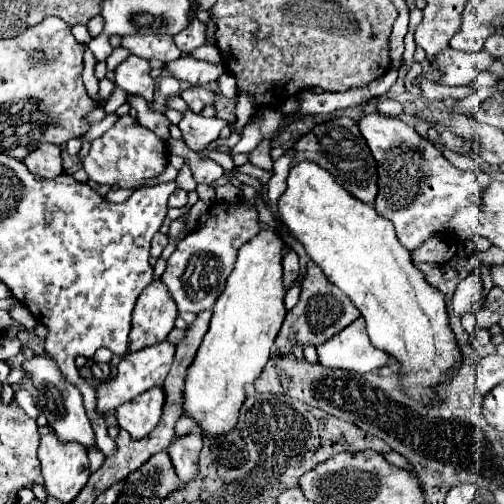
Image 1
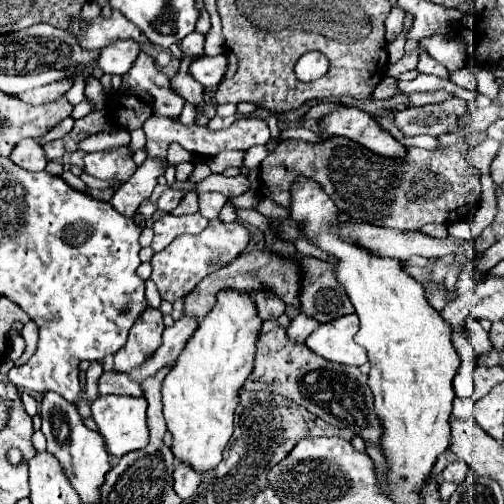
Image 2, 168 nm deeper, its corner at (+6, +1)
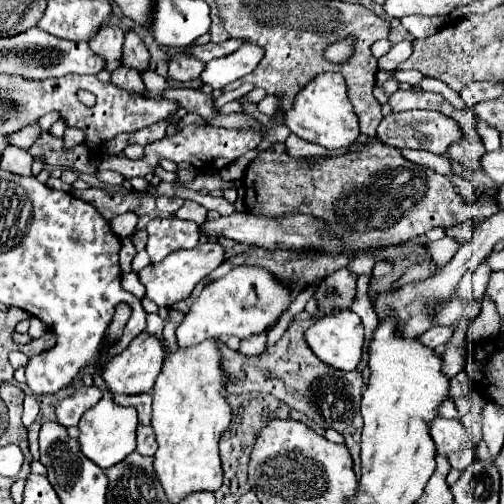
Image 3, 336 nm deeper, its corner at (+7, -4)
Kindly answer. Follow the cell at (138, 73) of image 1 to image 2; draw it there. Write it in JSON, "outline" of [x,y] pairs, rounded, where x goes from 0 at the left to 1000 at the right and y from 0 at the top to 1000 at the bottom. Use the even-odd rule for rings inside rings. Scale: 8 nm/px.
{"outline":[[[234,77],[234,81],[210,89],[210,97],[198,101],[194,129],[206,145],[246,149],[262,133],[262,125],[270,121],[274,101],[278,101],[278,89],[270,81]]]}

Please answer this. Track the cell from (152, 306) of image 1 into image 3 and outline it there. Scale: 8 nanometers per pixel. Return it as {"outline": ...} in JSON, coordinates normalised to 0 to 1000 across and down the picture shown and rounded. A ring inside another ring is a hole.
{"outline":[[[284,655],[260,675],[248,698],[204,730],[204,754],[228,782],[300,778],[323,726],[323,683],[312,667]]]}

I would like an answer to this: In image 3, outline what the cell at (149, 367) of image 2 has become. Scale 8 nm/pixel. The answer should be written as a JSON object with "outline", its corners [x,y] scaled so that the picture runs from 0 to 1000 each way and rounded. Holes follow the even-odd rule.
{"outline":[[[478,528],[474,536],[458,536],[438,556],[427,556],[403,571],[391,599],[379,607],[379,615],[367,623],[367,635],[351,651],[351,687],[375,690],[403,679],[407,671],[490,671],[494,663],[522,659],[546,643],[546,635],[573,611],[577,599],[581,583],[573,567],[554,563],[530,536],[510,528]]]}

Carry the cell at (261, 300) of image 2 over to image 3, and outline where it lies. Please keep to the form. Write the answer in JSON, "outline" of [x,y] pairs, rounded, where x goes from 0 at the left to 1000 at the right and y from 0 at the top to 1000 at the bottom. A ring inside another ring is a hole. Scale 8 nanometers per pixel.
{"outline":[[[522,655],[522,659],[514,659],[514,663],[502,663],[502,667],[486,671],[486,675],[478,675],[474,698],[478,698],[478,702],[494,702],[494,706],[514,702],[514,698],[526,690],[526,683],[530,683],[530,659],[534,659],[534,655]]]}

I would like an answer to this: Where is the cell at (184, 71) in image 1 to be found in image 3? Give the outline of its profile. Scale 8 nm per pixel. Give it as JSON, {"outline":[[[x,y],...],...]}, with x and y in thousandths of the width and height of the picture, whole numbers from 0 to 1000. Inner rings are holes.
{"outline":[[[478,91],[470,103],[446,115],[419,119],[395,155],[419,175],[442,175],[454,163],[466,163],[494,147],[518,123],[518,115],[522,99],[514,91]]]}

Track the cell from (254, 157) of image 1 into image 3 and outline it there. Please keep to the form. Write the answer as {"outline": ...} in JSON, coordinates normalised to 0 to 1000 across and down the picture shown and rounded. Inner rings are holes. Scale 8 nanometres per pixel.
{"outline":[[[538,188],[526,190],[526,194],[510,206],[510,214],[518,218],[518,224],[538,232],[546,232],[550,224],[550,210],[554,210],[554,194],[546,194],[546,190]]]}

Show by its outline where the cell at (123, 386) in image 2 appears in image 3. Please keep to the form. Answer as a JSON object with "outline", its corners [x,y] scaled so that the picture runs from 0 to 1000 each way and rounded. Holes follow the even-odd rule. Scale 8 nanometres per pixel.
{"outline":[[[284,778],[284,782],[228,782],[224,794],[232,802],[244,802],[244,806],[268,806],[272,817],[276,817],[276,841],[296,841],[300,837],[300,782]]]}

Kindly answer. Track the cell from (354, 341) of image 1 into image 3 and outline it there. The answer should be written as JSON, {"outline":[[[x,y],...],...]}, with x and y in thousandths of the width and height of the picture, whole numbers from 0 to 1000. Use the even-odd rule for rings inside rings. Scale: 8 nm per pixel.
{"outline":[[[681,615],[673,623],[657,623],[625,635],[625,643],[605,659],[605,675],[637,718],[669,734],[704,734],[716,722],[724,659],[720,659],[716,631],[696,615]]]}

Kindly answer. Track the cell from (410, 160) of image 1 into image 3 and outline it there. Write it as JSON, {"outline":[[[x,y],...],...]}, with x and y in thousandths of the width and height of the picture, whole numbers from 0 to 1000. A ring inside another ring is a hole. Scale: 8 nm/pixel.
{"outline":[[[669,143],[633,147],[605,179],[597,179],[585,194],[585,206],[573,222],[565,222],[565,246],[569,254],[589,266],[593,274],[637,286],[653,298],[673,298],[681,290],[700,286],[712,274],[712,234],[700,222],[700,210],[688,194],[685,159]]]}

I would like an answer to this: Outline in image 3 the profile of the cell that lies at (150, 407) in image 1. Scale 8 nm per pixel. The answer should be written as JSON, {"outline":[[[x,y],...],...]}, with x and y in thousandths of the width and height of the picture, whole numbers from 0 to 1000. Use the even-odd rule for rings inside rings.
{"outline":[[[216,778],[204,782],[200,798],[192,798],[192,806],[177,810],[157,837],[157,877],[161,877],[161,897],[169,897],[169,905],[177,913],[185,913],[196,929],[212,933],[220,925],[228,925],[232,917],[240,917],[252,901],[268,897],[272,889],[272,813],[264,806],[232,806],[220,790]]]}

